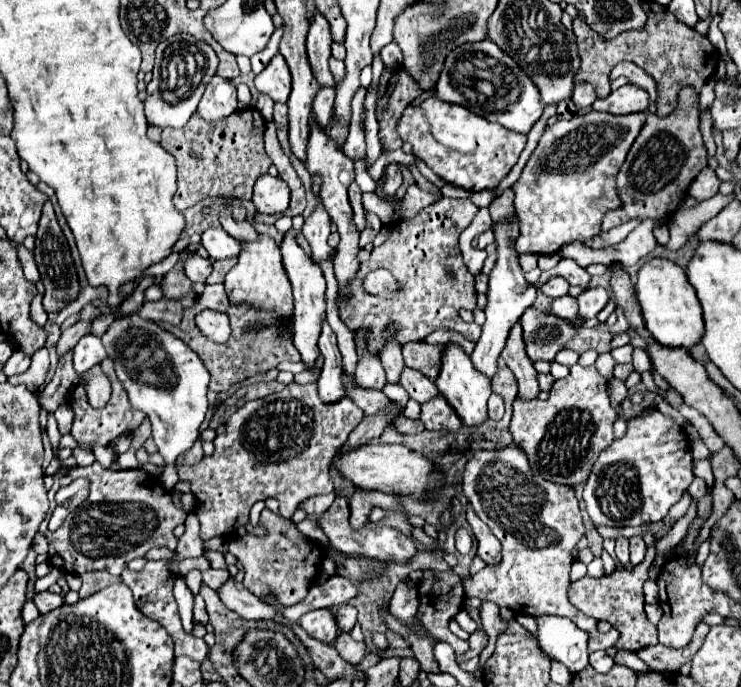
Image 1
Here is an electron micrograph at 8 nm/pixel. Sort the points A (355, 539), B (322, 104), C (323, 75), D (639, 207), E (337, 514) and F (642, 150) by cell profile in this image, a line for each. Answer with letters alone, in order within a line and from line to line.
A E
B
C
D F

